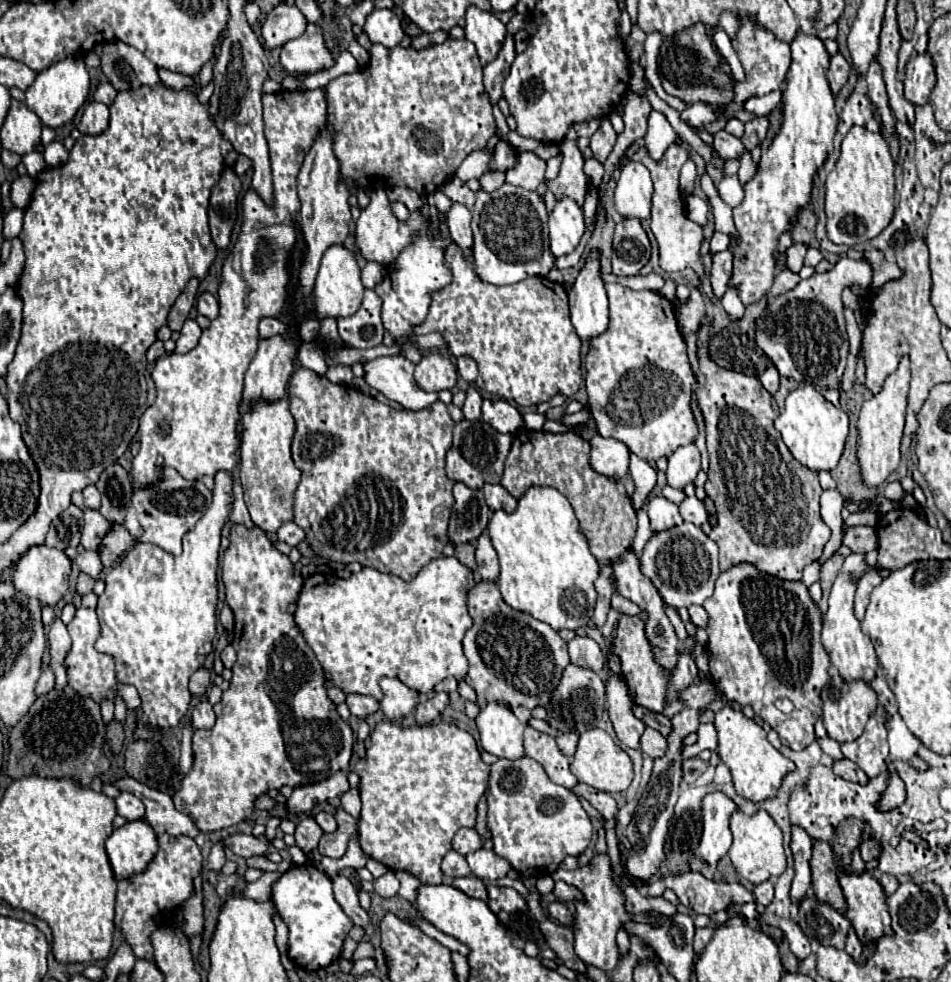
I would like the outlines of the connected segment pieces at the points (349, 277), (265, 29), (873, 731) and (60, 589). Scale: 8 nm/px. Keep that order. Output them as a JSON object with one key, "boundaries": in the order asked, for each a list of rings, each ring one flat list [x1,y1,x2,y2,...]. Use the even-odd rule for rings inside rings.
{"boundaries":[[[334,244,330,246,324,256,322,256,322,262,320,262,320,270,318,270,318,276,316,276,316,284,314,284,314,298,316,298,316,314,318,314,318,320,306,320,300,324,300,338,304,342,312,342,318,334,318,328,320,328,320,320,322,318,342,318,342,316,350,316,358,310,358,306,362,304,362,294,364,294,364,286,362,286,362,280,360,280,360,266,354,258,354,254,340,246,340,244]],[[278,4,262,22,262,38,266,48,280,48,290,38,298,38,306,30,306,18,294,4]],[[872,714,864,728,864,734,854,742,842,744,842,754,852,762,856,762,868,774,868,778,886,772,888,742,886,742,884,720]],[[32,546,16,564,12,584,18,592,26,594,28,598,36,598,40,606,56,606,68,590,68,576,70,576,70,560,62,550,54,550,48,546]]]}

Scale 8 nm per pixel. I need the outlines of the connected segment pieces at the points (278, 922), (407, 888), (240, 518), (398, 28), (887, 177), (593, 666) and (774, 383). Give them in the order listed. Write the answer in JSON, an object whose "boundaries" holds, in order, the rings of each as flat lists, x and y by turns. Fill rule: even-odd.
{"boundaries":[[[276,913,273,918,275,925,275,942,280,954,287,955,288,951,288,928,282,918]],[[398,870,398,872,394,872,394,874,396,874,398,882,400,882,398,894,404,896,404,898,408,898,410,902,414,902,414,890,418,890,420,882,418,882,412,874,406,874,406,872,402,872,402,870]],[[234,476,234,508,232,508,232,514,230,514,230,520,236,522,236,524,242,524,246,528,254,528,254,522,250,520,250,514,248,514,248,508,244,504,244,498,242,498,242,486,238,486,238,478]],[[374,10,364,26,364,32,372,42,378,42,386,48,394,48,404,38,402,24,392,10]],[[852,126,842,142,842,154,836,168,826,178,826,218,828,238,834,244,862,244,876,238,892,220,896,208,895,163,886,138]],[[576,636,572,642,568,642,568,652,570,652,570,662,582,668,590,668,594,672,602,670,604,656,600,646,586,636]],[[770,364,766,368,766,372,760,376,760,382,764,384,766,390,770,390,770,394,774,394,778,390,778,370,774,364]]]}

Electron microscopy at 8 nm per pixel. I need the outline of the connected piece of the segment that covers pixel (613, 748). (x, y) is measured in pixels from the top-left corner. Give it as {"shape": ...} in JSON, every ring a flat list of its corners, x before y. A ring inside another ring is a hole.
{"shape":[[592,728,580,736,576,754,572,756,572,762,570,762,570,772,578,778,578,782,590,784,608,794,624,792,630,786,632,776,634,776,628,754,608,736,608,732,604,732,600,728]]}

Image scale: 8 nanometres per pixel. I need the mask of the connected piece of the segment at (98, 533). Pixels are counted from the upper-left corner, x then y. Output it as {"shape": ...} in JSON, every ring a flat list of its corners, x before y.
{"shape":[[84,508,84,528,82,528,82,544,90,550,96,550,100,540,106,536,106,532,110,530,110,522,98,512,98,510,90,510]]}

